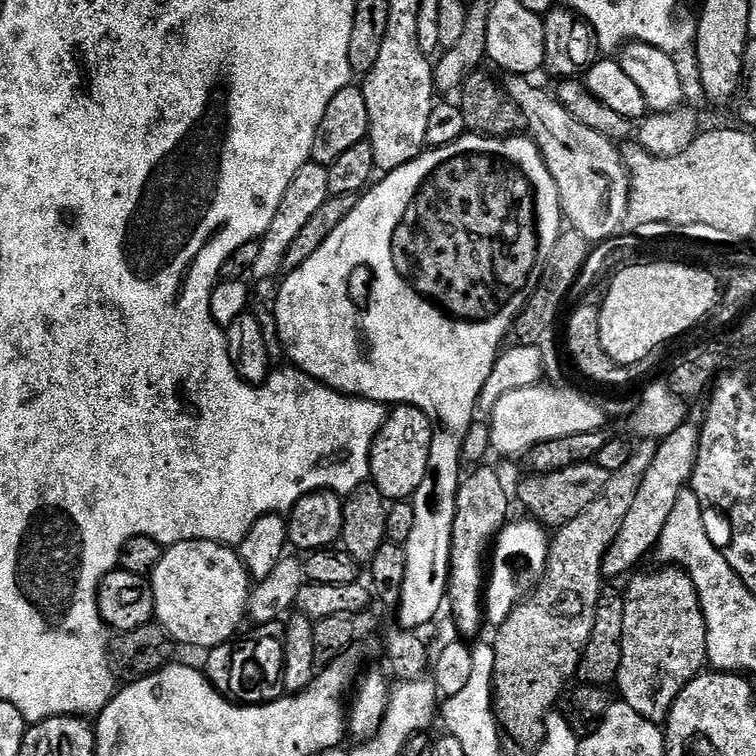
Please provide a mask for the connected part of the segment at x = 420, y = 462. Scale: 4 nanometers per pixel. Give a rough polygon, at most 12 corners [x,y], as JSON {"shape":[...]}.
{"shape":[[413,404],[387,413],[370,480],[408,502],[428,473],[433,421]]}

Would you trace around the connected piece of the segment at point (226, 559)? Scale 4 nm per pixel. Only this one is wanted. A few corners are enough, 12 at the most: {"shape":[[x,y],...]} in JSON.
{"shape":[[213,540],[163,549],[155,619],[213,650],[246,620],[250,577]]}

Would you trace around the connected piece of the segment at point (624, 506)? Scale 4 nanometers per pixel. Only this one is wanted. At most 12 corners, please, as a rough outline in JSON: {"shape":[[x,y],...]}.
{"shape":[[644,442],[551,537],[499,625],[501,729],[539,745],[577,675],[610,550],[656,457]]}

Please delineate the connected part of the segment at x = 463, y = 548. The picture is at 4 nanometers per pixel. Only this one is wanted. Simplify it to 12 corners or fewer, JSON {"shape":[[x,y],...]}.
{"shape":[[500,476],[463,477],[447,603],[461,637],[486,620],[486,561],[509,523]]}

